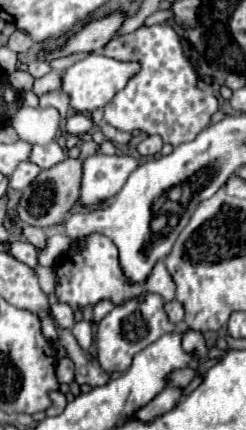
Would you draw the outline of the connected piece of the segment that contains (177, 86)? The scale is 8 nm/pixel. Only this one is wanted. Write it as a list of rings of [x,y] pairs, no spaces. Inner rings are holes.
[[[142,25],[134,33],[118,35],[106,43],[102,55],[116,61],[140,63],[140,73],[104,107],[104,121],[120,131],[138,129],[146,135],[160,135],[164,143],[176,147],[192,141],[218,111],[218,99],[198,89],[198,73],[186,57],[178,33],[170,25]]]

